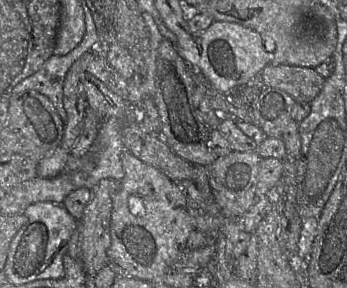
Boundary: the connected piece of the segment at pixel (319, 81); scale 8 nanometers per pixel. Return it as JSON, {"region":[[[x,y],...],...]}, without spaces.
{"region":[[[267,65],[260,73],[265,85],[279,88],[296,101],[311,102],[322,90],[325,78],[315,68]]]}

